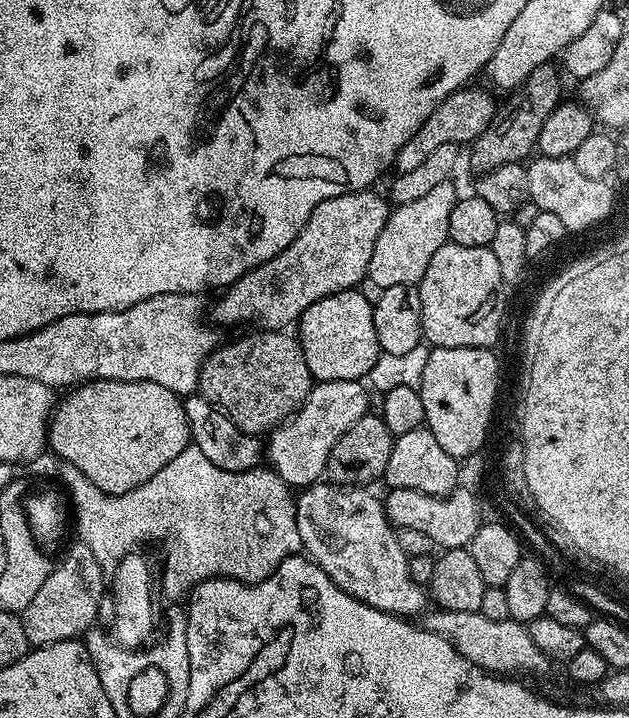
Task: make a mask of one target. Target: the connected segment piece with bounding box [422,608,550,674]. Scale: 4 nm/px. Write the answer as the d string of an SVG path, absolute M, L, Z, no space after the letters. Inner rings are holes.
M440 608L432 612L423 613L422 627L428 632L442 634L470 662L474 662L479 668L497 674L520 674L516 672L544 672L550 667L550 661L538 646L534 646L534 638L530 638L527 627L519 624L511 618L507 620L495 620L486 618L486 614L467 612L466 610L446 610Z

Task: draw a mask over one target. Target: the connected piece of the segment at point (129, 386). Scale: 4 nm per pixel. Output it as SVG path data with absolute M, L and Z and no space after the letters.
M85 380L71 389L68 397L57 403L52 419L48 421L47 447L52 448L61 457L63 463L73 464L98 490L111 496L124 494L134 490L166 462L178 458L182 450L190 446L192 435L186 422L184 401L175 392L166 390L166 386L158 386L158 382L142 382L141 380Z

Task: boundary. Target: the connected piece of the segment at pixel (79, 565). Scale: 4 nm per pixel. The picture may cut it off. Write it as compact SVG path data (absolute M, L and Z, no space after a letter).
M79 542L73 544L73 548L64 557L59 557L46 583L38 589L38 595L22 613L24 633L29 645L41 648L54 642L83 637L97 623L96 616L101 615L99 602L106 595L106 573L100 567L98 558L94 558L94 550L90 550L90 546Z

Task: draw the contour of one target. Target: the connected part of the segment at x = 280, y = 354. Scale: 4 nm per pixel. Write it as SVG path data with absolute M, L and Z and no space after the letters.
M281 329L255 332L257 333L251 337L246 336L225 347L217 347L200 367L197 387L199 395L204 396L216 408L220 408L239 429L258 436L261 435L260 432L271 431L291 416L304 403L314 381L305 355L302 354L299 339L293 333L290 335L289 331Z

